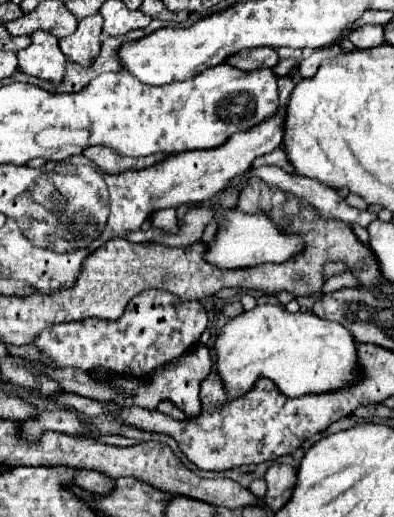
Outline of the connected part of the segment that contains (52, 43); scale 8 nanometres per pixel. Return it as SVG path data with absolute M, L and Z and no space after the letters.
M45 31L31 35L31 45L17 53L19 71L47 81L61 81L67 57L59 49L59 39Z

